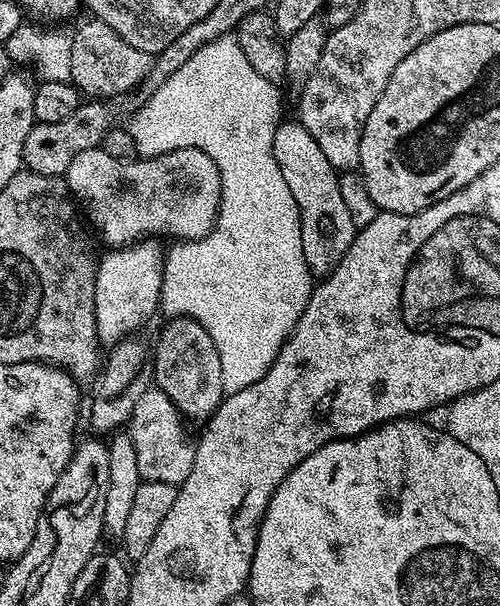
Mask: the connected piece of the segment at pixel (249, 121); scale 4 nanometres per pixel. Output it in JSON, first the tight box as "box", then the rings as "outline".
{"box":[127,34,315,396],"outline":[[[222,34],[204,44],[199,50],[195,50],[195,54],[191,54],[191,58],[187,58],[187,62],[183,62],[183,66],[179,66],[179,70],[175,70],[175,74],[171,74],[171,78],[167,78],[167,82],[163,82],[163,86],[159,86],[159,90],[155,90],[155,94],[151,94],[151,98],[147,98],[140,105],[141,109],[130,118],[127,123],[127,131],[135,142],[135,150],[137,156],[153,157],[162,156],[171,150],[179,150],[180,148],[198,148],[203,154],[207,154],[207,158],[211,158],[211,162],[215,162],[215,166],[219,170],[219,178],[221,179],[221,201],[219,202],[219,210],[217,211],[217,221],[213,227],[205,233],[204,236],[196,240],[181,240],[173,249],[168,249],[165,256],[165,281],[161,284],[161,302],[159,305],[160,311],[166,312],[166,317],[181,316],[181,310],[189,310],[189,315],[192,312],[225,312],[227,314],[227,324],[233,318],[233,330],[235,330],[235,350],[237,350],[237,366],[233,370],[223,370],[221,372],[221,381],[223,382],[223,390],[225,396],[235,394],[239,390],[243,390],[247,386],[251,386],[255,382],[259,382],[259,378],[263,378],[263,374],[267,374],[267,370],[275,362],[275,358],[281,353],[281,348],[285,345],[286,336],[293,333],[293,328],[299,322],[299,318],[303,314],[303,310],[307,306],[309,296],[313,293],[315,287],[315,277],[309,271],[307,262],[303,258],[303,238],[301,237],[301,219],[299,218],[299,206],[295,206],[295,198],[291,194],[291,189],[288,188],[286,180],[283,178],[283,170],[279,170],[279,162],[275,162],[275,154],[273,153],[273,135],[277,129],[281,116],[281,96],[277,93],[278,85],[263,78],[254,66],[251,66],[247,60],[247,55],[243,54],[240,49],[240,44],[237,41],[236,35]]]}

